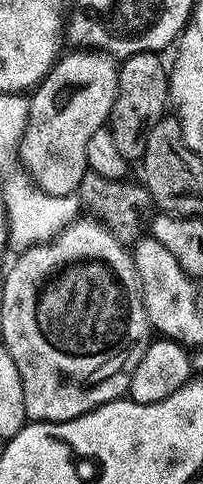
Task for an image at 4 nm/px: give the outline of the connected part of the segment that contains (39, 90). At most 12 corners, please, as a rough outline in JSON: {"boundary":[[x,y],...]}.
{"boundary":[[63,53],[29,95],[22,161],[75,193],[110,121],[113,54]]}

